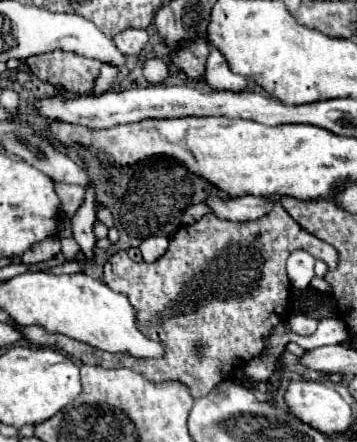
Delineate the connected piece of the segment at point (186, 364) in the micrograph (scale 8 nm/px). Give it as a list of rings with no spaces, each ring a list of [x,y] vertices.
[[[266,197],[274,203],[274,207],[256,221],[246,223],[224,223],[218,217],[202,217],[194,225],[184,225],[178,229],[174,239],[170,241],[168,251],[154,263],[136,263],[128,257],[126,251],[114,253],[106,265],[104,265],[104,283],[116,291],[128,297],[132,307],[136,309],[136,325],[140,325],[140,331],[146,337],[152,337],[154,341],[160,341],[164,345],[164,357],[160,359],[136,359],[128,353],[106,353],[102,349],[96,349],[92,345],[84,345],[82,341],[64,337],[60,333],[48,333],[40,327],[24,327],[24,337],[36,345],[36,347],[56,347],[64,353],[70,353],[74,359],[88,363],[88,365],[100,365],[106,369],[118,369],[128,367],[150,381],[166,381],[166,379],[180,379],[190,387],[190,393],[194,399],[208,395],[222,379],[230,377],[232,371],[238,365],[244,365],[246,361],[258,357],[264,351],[264,341],[270,337],[270,331],[284,321],[286,305],[288,305],[288,289],[290,283],[284,273],[284,263],[288,255],[296,249],[304,249],[312,253],[316,259],[324,261],[328,269],[338,267],[338,251],[324,243],[322,239],[314,237],[306,229],[302,229],[280,203],[276,203],[272,197]]]

